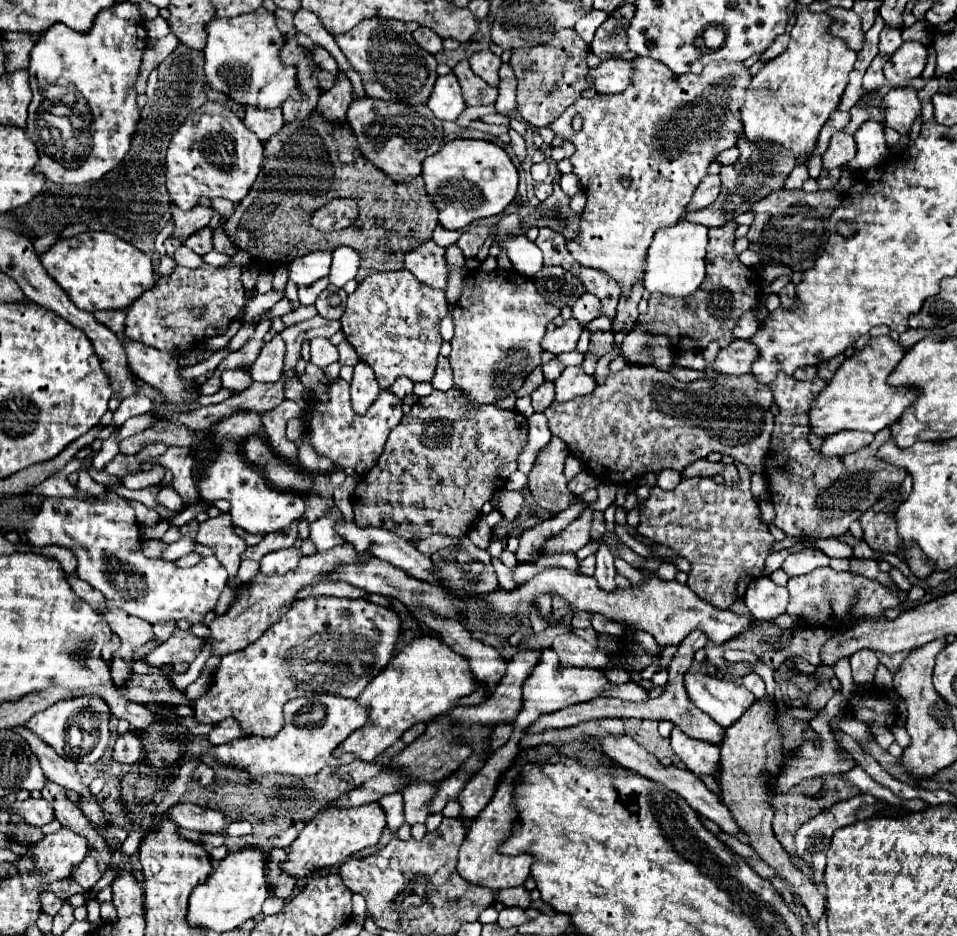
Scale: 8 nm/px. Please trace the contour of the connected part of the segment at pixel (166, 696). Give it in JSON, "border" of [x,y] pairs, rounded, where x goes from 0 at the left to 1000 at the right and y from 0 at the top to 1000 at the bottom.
{"border":[[[168,720],[135,722],[131,735],[126,737],[129,744],[141,752],[195,752],[193,741],[183,737]]]}

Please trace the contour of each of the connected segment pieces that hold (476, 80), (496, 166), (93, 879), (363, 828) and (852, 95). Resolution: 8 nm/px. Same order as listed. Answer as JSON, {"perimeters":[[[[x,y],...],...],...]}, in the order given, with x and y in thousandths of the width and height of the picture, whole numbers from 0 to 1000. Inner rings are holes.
{"perimeters":[[[[488,64],[480,66],[473,73],[473,79],[478,79],[480,90],[484,94],[484,105],[488,113],[505,113],[505,111],[517,111],[519,107],[519,94],[509,92],[509,88],[494,79]]],[[[475,147],[442,173],[440,182],[446,205],[452,209],[452,220],[459,224],[459,239],[467,246],[484,246],[501,233],[524,229],[540,205],[540,179],[530,162],[509,150]]],[[[91,915],[91,917],[85,921],[85,925],[76,932],[76,940],[80,940],[80,942],[87,947],[89,953],[95,951],[95,949],[101,944],[103,938],[106,938],[103,923],[101,923],[101,919],[99,919],[97,915]]],[[[394,857],[379,859],[373,863],[350,863],[350,861],[335,863],[331,872],[319,880],[308,900],[302,904],[300,919],[294,923],[294,927],[308,940],[317,940],[333,927],[361,921],[361,917],[373,912],[375,908],[392,904],[398,895],[400,885],[402,885],[402,868]]],[[[887,83],[887,90],[879,103],[879,109],[877,109],[877,118],[889,118],[896,107],[902,103],[902,83]]]]}

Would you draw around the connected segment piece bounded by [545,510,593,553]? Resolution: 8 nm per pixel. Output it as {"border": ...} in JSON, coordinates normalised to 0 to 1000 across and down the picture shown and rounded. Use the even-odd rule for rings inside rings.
{"border":[[[611,545],[601,558],[597,558],[584,573],[569,581],[569,590],[602,591],[618,577],[617,566],[620,545]]]}

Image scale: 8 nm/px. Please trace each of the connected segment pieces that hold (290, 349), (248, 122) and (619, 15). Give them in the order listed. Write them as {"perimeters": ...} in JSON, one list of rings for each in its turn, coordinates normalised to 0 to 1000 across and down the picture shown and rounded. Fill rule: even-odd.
{"perimeters":[[[[329,338],[325,342],[312,344],[308,348],[302,348],[294,355],[294,361],[298,363],[298,382],[296,390],[296,402],[300,404],[308,404],[308,392],[312,385],[312,374],[317,370],[319,363],[325,363],[329,359],[333,359],[333,355],[342,355],[342,361],[346,361],[350,355],[356,353],[356,346],[352,342],[348,344],[340,344],[340,340]]],[[[260,115],[256,118],[256,135],[269,143],[269,147],[277,154],[285,143],[289,143],[296,137],[296,122],[294,118],[269,118]]],[[[651,4],[626,28],[622,43],[618,45],[618,56],[626,64],[638,64],[638,62],[661,64],[661,62],[666,62],[655,51],[655,28],[657,28],[659,19],[661,19],[661,4]]]]}

